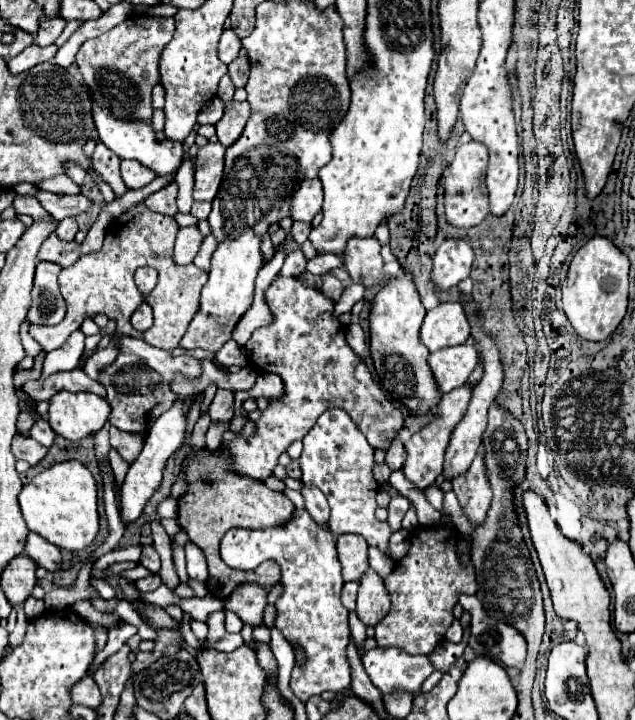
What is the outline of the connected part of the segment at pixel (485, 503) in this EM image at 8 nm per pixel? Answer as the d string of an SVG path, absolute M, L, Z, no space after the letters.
M477 454L475 460L471 462L469 470L451 482L453 482L453 492L457 494L469 520L473 524L481 526L485 520L485 514L487 514L487 508L491 504L491 486L487 480L483 454Z

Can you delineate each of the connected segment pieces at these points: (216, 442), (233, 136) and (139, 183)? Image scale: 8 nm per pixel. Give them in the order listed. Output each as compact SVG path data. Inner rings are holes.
M211 424L209 430L207 430L207 450L211 452L217 452L219 446L221 446L221 436L223 432L229 430L229 424Z
M233 100L231 104L225 106L225 114L223 114L221 122L215 126L217 128L217 138L225 148L235 144L235 140L241 136L247 118L249 118L249 106L245 102L235 102Z
M135 160L121 162L121 176L123 176L123 182L127 184L127 188L143 188L155 178L155 174L151 174L149 168L143 168L143 164L139 164Z

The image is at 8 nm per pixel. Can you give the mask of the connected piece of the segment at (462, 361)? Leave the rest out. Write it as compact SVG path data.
M469 344L451 346L429 354L427 364L437 382L439 392L447 394L467 382L469 374L477 366L477 354L475 348Z

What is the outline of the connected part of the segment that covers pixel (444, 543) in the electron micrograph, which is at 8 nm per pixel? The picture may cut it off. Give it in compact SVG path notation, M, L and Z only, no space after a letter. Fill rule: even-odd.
M447 524L415 526L411 530L411 546L405 558L401 558L393 572L385 578L385 586L391 594L391 612L375 626L375 640L379 646L401 648L407 654L431 654L435 646L445 638L451 626L453 608L461 594L475 594L475 568L459 562L457 542L461 534Z

